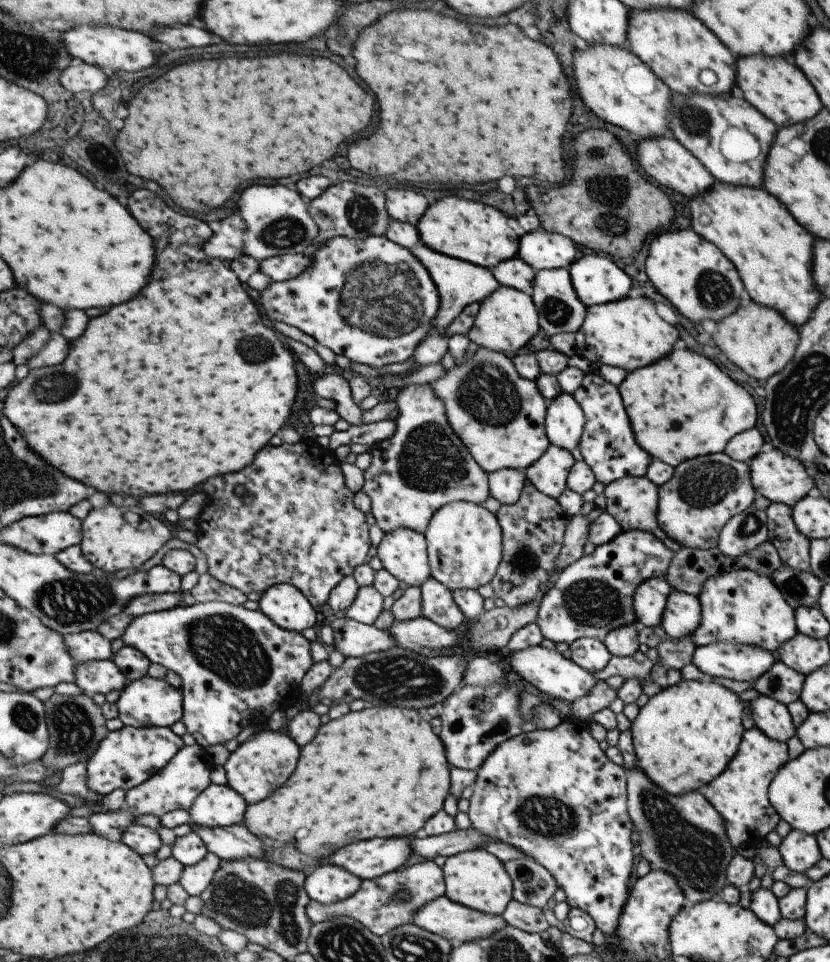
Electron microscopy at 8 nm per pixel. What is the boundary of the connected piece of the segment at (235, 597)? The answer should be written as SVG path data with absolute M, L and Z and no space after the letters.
M211 573L199 576L197 584L191 590L197 603L227 601L229 604L241 605L247 602L247 594L234 586L221 582Z

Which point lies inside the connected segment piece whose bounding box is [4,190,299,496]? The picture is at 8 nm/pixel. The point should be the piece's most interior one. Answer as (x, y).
(185, 382)

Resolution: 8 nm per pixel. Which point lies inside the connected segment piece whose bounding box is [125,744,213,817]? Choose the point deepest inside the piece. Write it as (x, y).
(178, 785)

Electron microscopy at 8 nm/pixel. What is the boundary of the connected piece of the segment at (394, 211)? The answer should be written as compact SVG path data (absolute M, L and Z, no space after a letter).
M387 190L386 211L391 219L415 226L427 208L425 198L413 190Z

